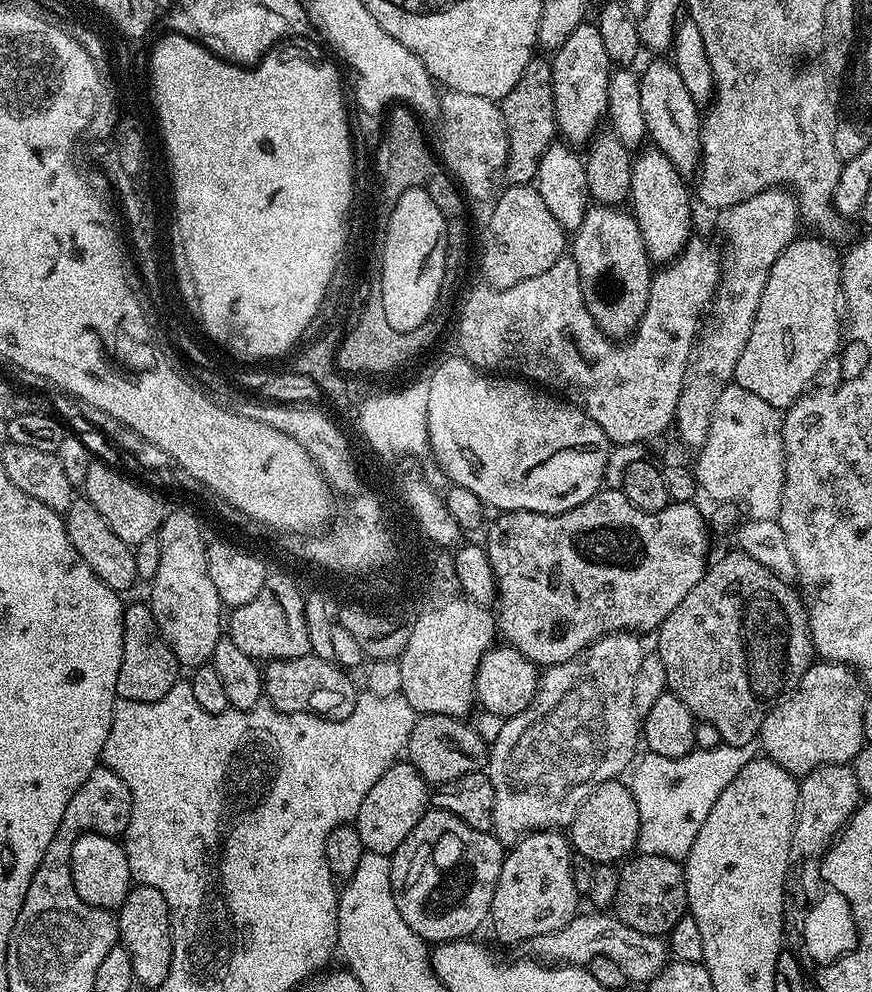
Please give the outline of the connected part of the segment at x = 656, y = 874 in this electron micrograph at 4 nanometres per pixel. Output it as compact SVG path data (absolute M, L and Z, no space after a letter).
M636 854L623 867L619 869L614 914L619 920L626 922L626 926L634 926L634 930L642 930L642 934L667 937L668 932L674 930L678 918L682 918L688 912L683 863L670 858Z

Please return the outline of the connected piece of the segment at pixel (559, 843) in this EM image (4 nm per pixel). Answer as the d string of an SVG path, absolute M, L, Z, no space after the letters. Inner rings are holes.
M560 830L531 832L507 849L498 886L494 886L490 928L504 944L523 945L542 934L562 930L578 914L572 877L574 849Z

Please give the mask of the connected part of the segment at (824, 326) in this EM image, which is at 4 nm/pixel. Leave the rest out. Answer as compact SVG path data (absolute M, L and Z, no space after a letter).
M815 235L803 238L797 238L790 242L790 246L786 246L786 250L782 250L782 254L778 254L778 262L774 262L774 266L770 266L770 278L766 278L766 290L762 290L762 298L758 302L758 314L754 318L754 330L750 330L750 338L746 342L746 350L742 350L742 358L738 358L738 366L734 383L742 386L746 390L750 390L750 394L758 394L758 398L763 398L765 402L770 402L770 406L787 410L787 408L809 391L812 379L819 374L824 368L824 363L828 359L835 357L842 348L842 297L840 295L840 262L841 257L836 256L836 252L831 248L829 241L824 238L817 238Z

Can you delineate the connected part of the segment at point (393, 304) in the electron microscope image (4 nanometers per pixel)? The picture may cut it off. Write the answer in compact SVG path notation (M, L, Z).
M427 187L410 188L398 198L397 205L389 216L388 227L385 230L384 247L378 265L380 274L380 289L378 295L383 306L388 308L388 320L396 328L412 328L412 325L422 326L437 311L436 303L441 303L444 291L444 275L446 274L446 254L448 242L446 239L446 219L442 210L434 202Z

